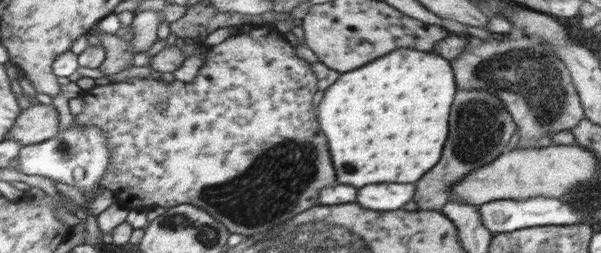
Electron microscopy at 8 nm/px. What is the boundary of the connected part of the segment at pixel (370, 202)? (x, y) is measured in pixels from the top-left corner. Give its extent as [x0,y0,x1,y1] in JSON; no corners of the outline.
[355,183,413,211]

